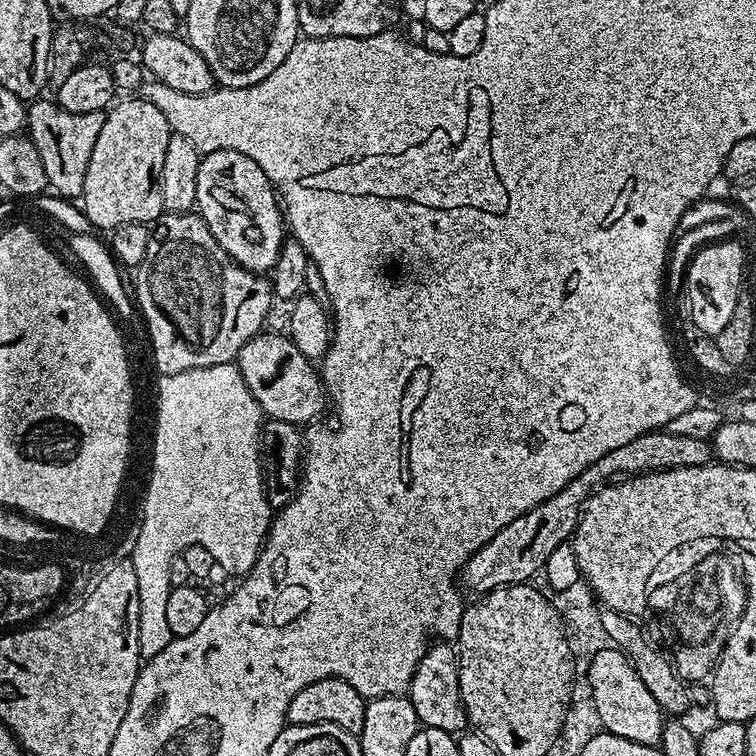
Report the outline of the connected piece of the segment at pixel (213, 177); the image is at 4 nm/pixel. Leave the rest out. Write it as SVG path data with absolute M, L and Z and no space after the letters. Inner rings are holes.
M229 148L203 153L198 166L196 208L218 246L234 262L257 274L271 273L278 262L280 245L286 239L286 217L275 188L262 174L258 162Z

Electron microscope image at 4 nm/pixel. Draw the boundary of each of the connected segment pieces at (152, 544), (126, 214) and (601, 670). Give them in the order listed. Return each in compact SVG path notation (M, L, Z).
M235 363L219 364L218 366L206 366L205 368L191 368L178 374L169 376L161 375L160 379L160 401L156 404L156 445L152 448L152 477L148 480L148 493L144 496L144 517L140 520L140 526L135 529L137 534L136 545L130 557L134 566L134 574L138 574L138 650L141 661L153 660L172 639L170 625L166 623L166 598L174 587L172 580L172 559L179 557L185 548L194 546L206 546L214 554L217 565L221 569L233 572L236 578L248 575L254 566L258 554L264 549L264 541L268 538L268 527L272 524L274 510L268 505L268 495L264 493L264 470L262 467L262 449L260 446L260 430L262 427L262 413L254 394L246 386L239 368Z
M143 98L124 99L128 100L113 103L105 115L102 134L98 134L94 154L90 154L90 166L86 166L82 209L96 230L120 228L123 224L148 226L164 212L160 185L162 162L174 133L158 106Z
M619 648L601 650L587 661L586 677L593 688L596 714L601 719L603 731L614 734L618 738L626 738L639 744L659 745L666 719L665 712L648 690L642 679L638 678L634 666L627 654Z

